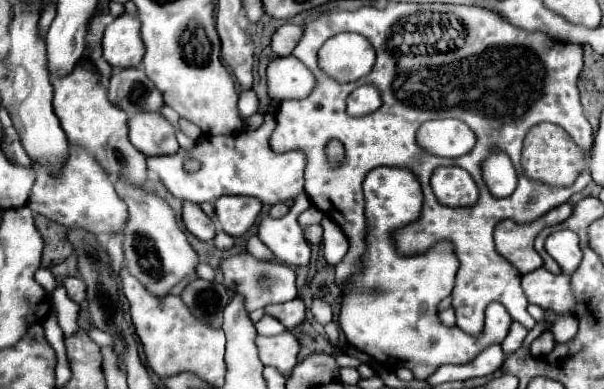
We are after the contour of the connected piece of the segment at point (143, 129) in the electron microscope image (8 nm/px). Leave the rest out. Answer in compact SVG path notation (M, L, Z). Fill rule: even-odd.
M135 113L129 119L129 141L147 157L177 153L175 131L161 113Z

